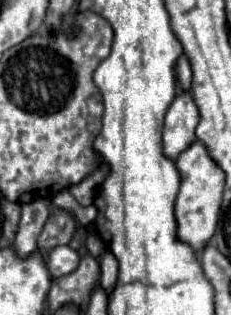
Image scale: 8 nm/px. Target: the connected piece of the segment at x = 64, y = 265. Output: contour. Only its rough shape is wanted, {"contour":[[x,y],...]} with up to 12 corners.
{"contour":[[71,247],[51,249],[47,269],[51,277],[75,271],[77,251]]}

